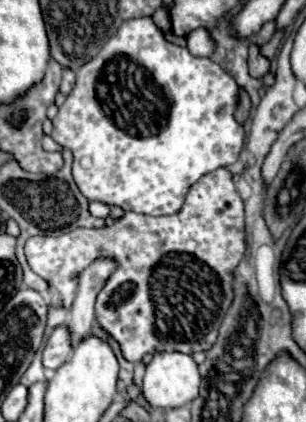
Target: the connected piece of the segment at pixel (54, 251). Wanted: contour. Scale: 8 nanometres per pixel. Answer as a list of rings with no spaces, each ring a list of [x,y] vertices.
[[[216,169],[200,177],[186,195],[182,209],[174,215],[142,215],[124,213],[114,221],[112,227],[102,229],[74,229],[66,235],[38,235],[26,241],[26,259],[34,273],[50,283],[52,305],[70,307],[74,301],[74,291],[78,287],[78,273],[90,265],[96,257],[112,253],[118,261],[118,269],[108,279],[96,301],[96,319],[100,325],[120,343],[122,353],[128,361],[136,363],[146,353],[152,351],[180,351],[196,353],[208,351],[216,337],[220,321],[232,303],[232,271],[246,251],[244,243],[244,203],[234,187],[228,169]]]

